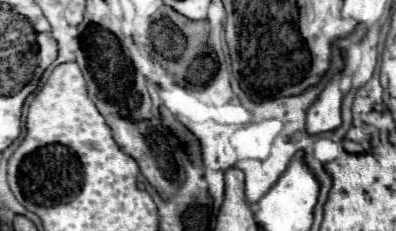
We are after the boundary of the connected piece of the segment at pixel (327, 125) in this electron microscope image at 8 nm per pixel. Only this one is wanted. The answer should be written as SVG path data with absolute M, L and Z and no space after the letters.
M338 73L318 95L318 99L310 105L308 117L306 117L306 131L308 133L326 133L336 129L340 119L340 107L342 107L342 91L340 83L344 79L344 73Z

